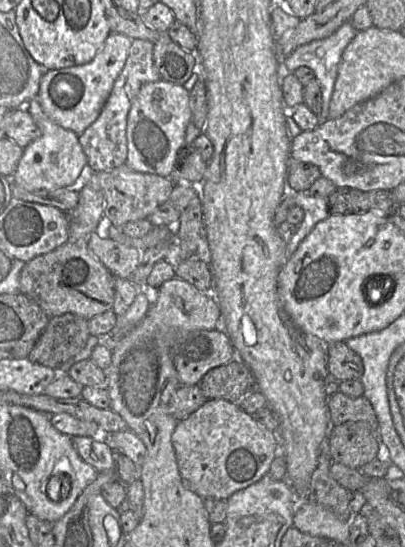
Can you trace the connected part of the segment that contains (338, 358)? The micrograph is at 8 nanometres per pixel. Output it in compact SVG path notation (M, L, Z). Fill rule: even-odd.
M345 342L326 345L326 362L329 374L339 381L358 380L364 373L361 357Z

